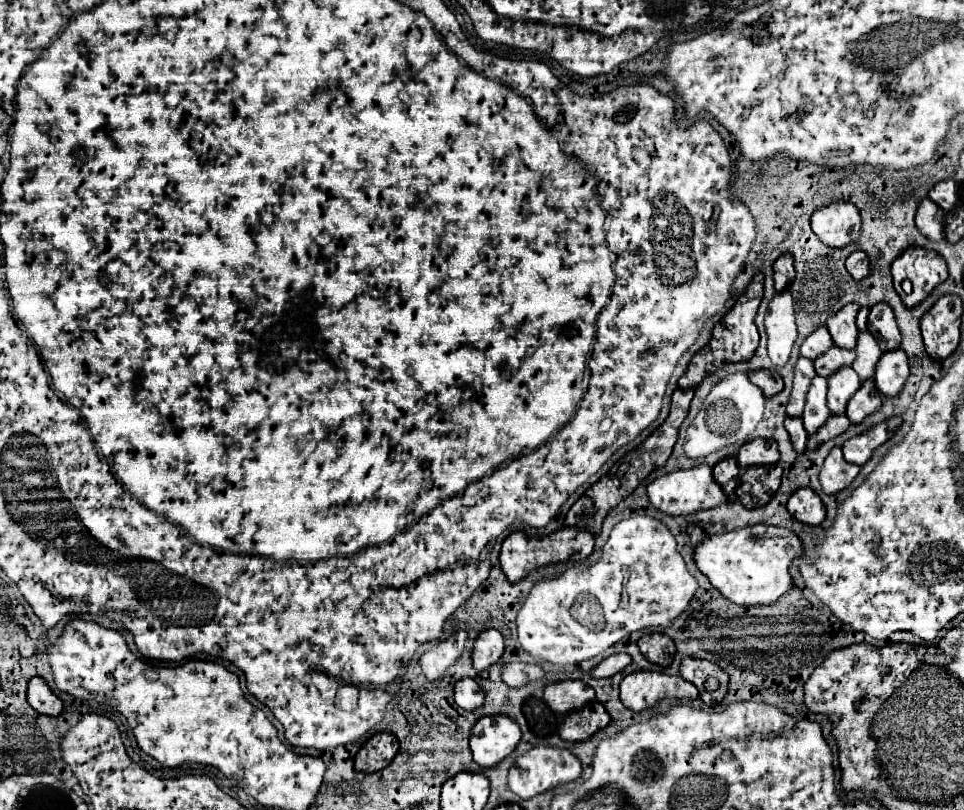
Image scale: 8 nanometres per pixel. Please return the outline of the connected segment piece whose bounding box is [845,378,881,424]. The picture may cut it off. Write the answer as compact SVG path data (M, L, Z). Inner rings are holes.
M869 378L861 384L861 388L851 396L851 400L847 402L847 416L853 424L859 424L865 416L869 416L871 412L875 412L881 406L881 396L879 390L875 386L875 380Z

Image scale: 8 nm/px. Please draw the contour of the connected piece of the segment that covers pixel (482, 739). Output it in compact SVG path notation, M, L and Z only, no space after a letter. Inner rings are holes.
M483 716L475 722L471 728L471 752L473 760L481 766L493 766L495 762L501 762L507 754L511 754L521 740L519 724L505 716Z

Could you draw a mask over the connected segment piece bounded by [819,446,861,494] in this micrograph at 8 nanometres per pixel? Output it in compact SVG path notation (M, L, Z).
M835 446L829 456L823 462L821 474L819 474L819 482L825 494L837 494L841 492L845 486L849 486L853 482L853 478L859 474L859 466L857 464L849 464L843 458L841 446Z

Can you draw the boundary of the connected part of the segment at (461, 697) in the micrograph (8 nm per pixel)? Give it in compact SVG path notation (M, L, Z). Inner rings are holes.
M461 678L455 682L455 702L463 710L475 710L483 704L483 690L471 678Z

